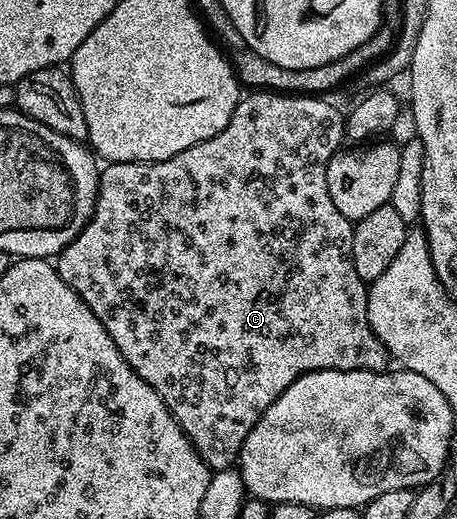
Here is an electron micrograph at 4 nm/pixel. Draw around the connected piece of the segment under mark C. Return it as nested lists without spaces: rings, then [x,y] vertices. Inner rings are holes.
[[[251,90],[240,99],[239,105],[233,110],[233,118],[229,118],[229,126],[225,126],[225,130],[221,130],[221,134],[213,134],[213,138],[209,138],[205,142],[197,142],[197,146],[189,146],[189,150],[181,150],[181,154],[168,160],[158,160],[152,164],[108,163],[107,168],[104,167],[99,173],[99,193],[91,221],[84,226],[81,234],[77,234],[77,238],[73,238],[73,242],[69,242],[69,246],[63,248],[57,257],[57,267],[63,281],[83,299],[85,306],[89,306],[89,310],[93,310],[93,314],[97,314],[101,326],[105,326],[105,330],[109,330],[109,338],[113,338],[117,350],[121,350],[125,362],[129,362],[129,366],[133,366],[136,374],[145,378],[145,382],[149,382],[149,386],[153,386],[153,390],[157,390],[157,394],[161,394],[165,406],[171,411],[173,418],[181,426],[181,430],[191,439],[192,446],[197,450],[200,458],[207,463],[207,467],[211,469],[212,473],[224,472],[226,468],[232,467],[238,461],[239,451],[249,434],[249,430],[253,430],[253,426],[257,426],[257,422],[265,414],[265,410],[269,410],[269,406],[273,406],[273,402],[277,402],[277,398],[281,394],[285,394],[285,390],[289,386],[293,386],[293,382],[297,382],[297,378],[310,372],[320,372],[326,368],[382,372],[388,367],[387,347],[383,345],[382,339],[375,335],[367,317],[368,285],[357,274],[357,266],[353,266],[353,234],[355,230],[352,221],[347,220],[345,214],[341,214],[341,210],[337,210],[337,206],[333,206],[333,198],[329,198],[327,167],[331,159],[335,157],[335,153],[340,151],[342,144],[339,143],[344,143],[345,116],[342,111],[339,113],[327,100],[330,99],[320,98],[315,94],[284,94],[266,90]]]

